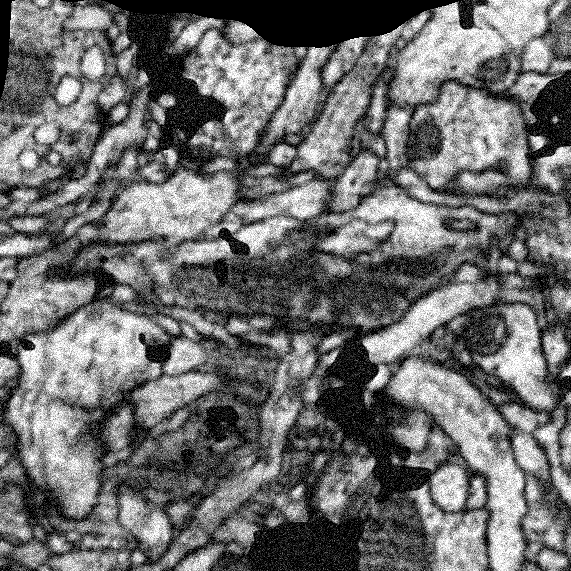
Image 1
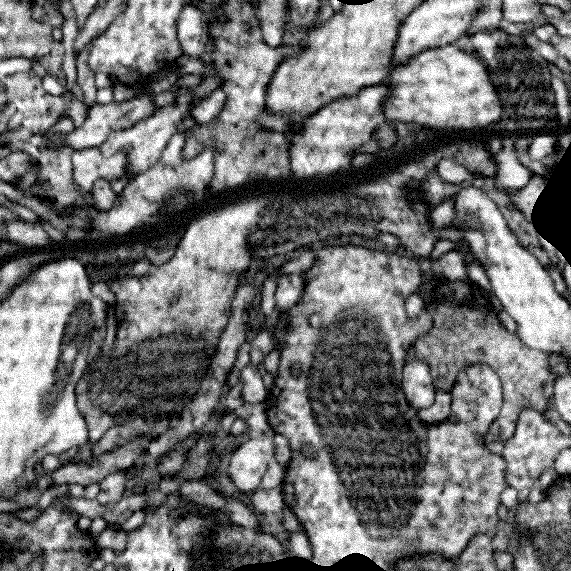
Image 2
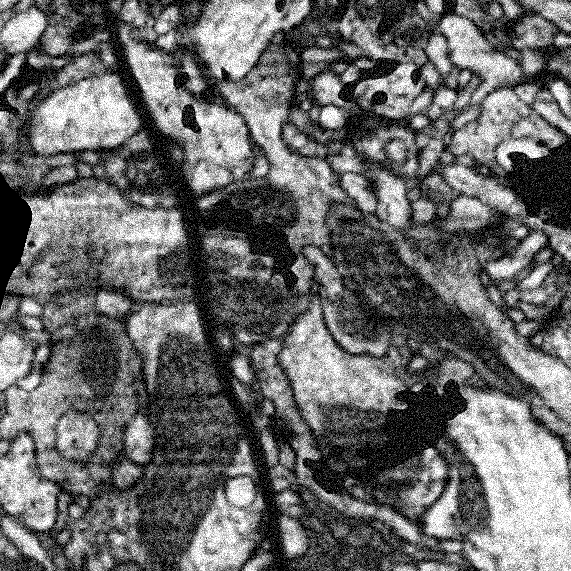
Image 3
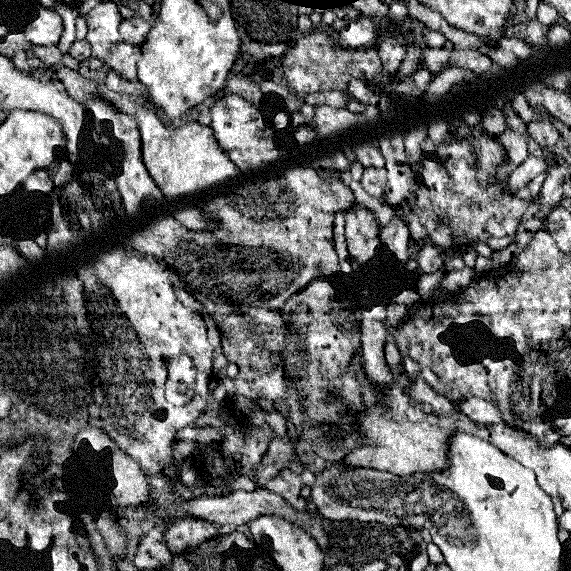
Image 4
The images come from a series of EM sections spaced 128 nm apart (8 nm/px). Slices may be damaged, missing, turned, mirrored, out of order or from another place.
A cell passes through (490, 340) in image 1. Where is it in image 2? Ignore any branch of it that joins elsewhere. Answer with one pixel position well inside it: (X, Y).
(543, 319)

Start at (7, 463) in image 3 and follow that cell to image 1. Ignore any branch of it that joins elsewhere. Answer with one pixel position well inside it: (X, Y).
(549, 560)

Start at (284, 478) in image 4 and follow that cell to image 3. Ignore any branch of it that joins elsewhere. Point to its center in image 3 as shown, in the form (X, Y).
(357, 405)

